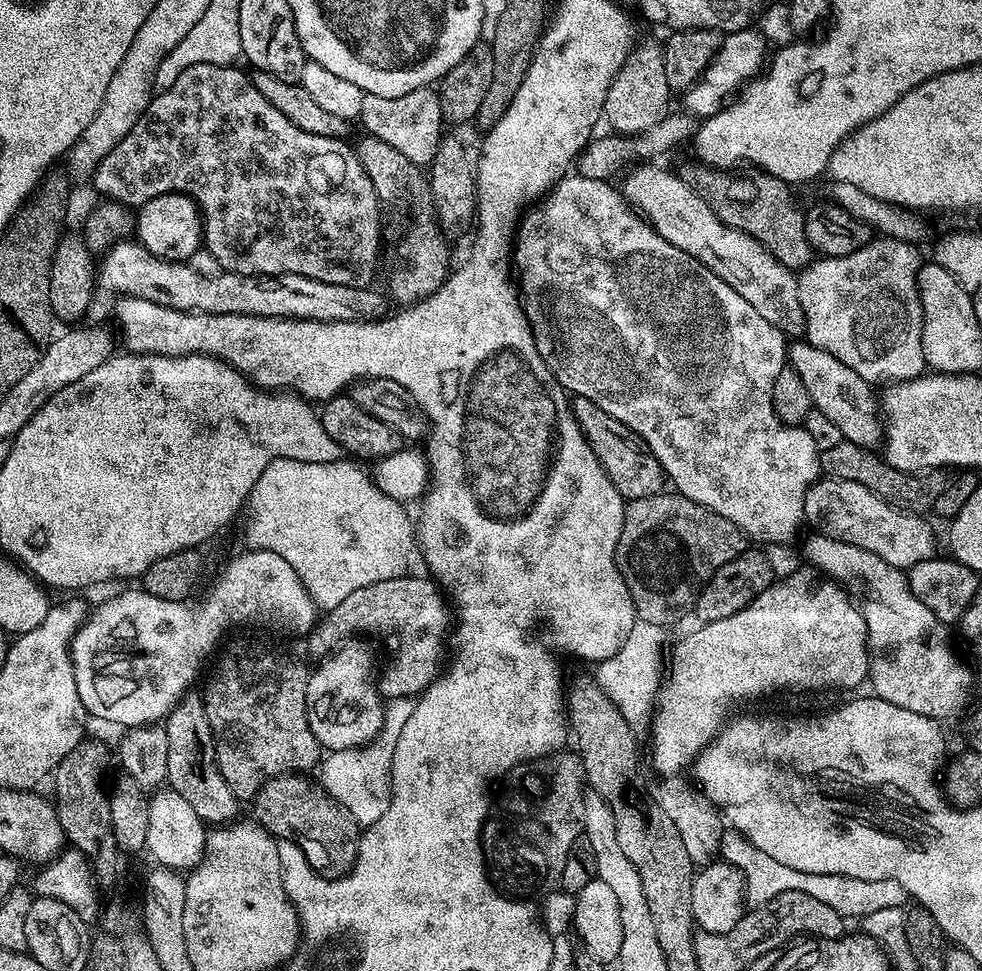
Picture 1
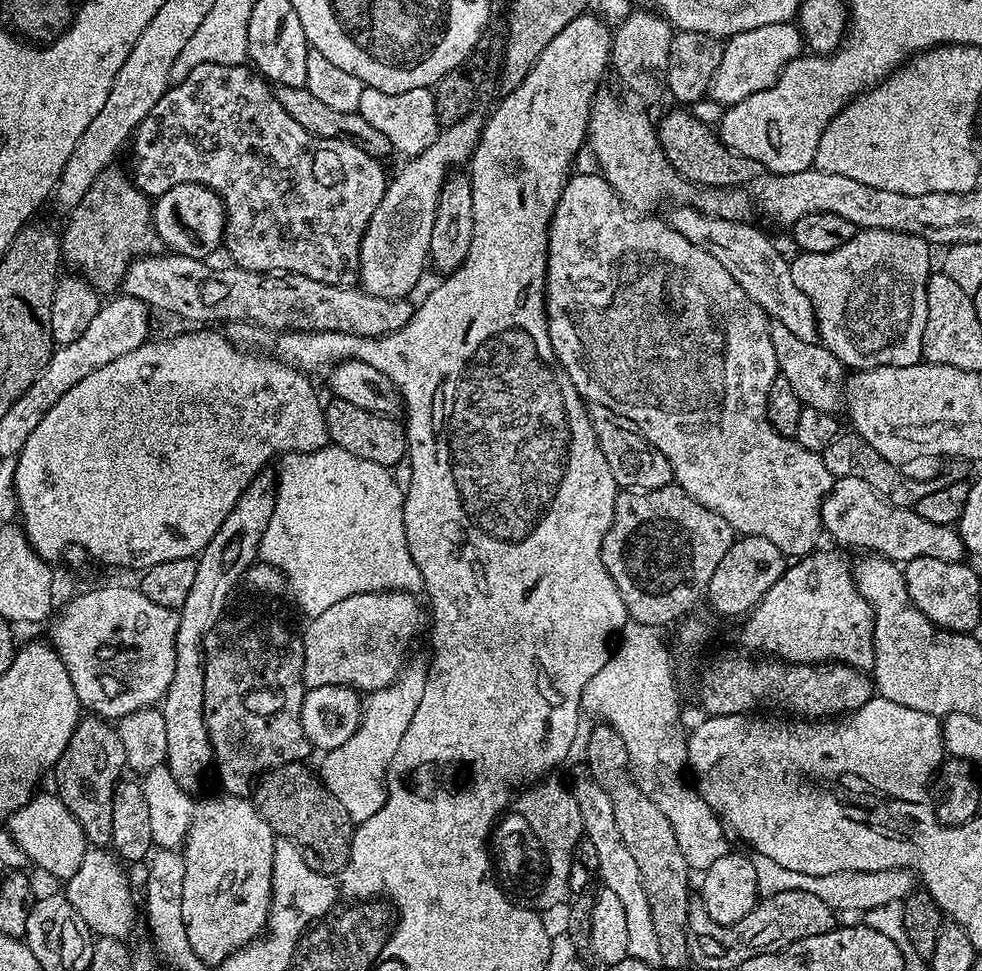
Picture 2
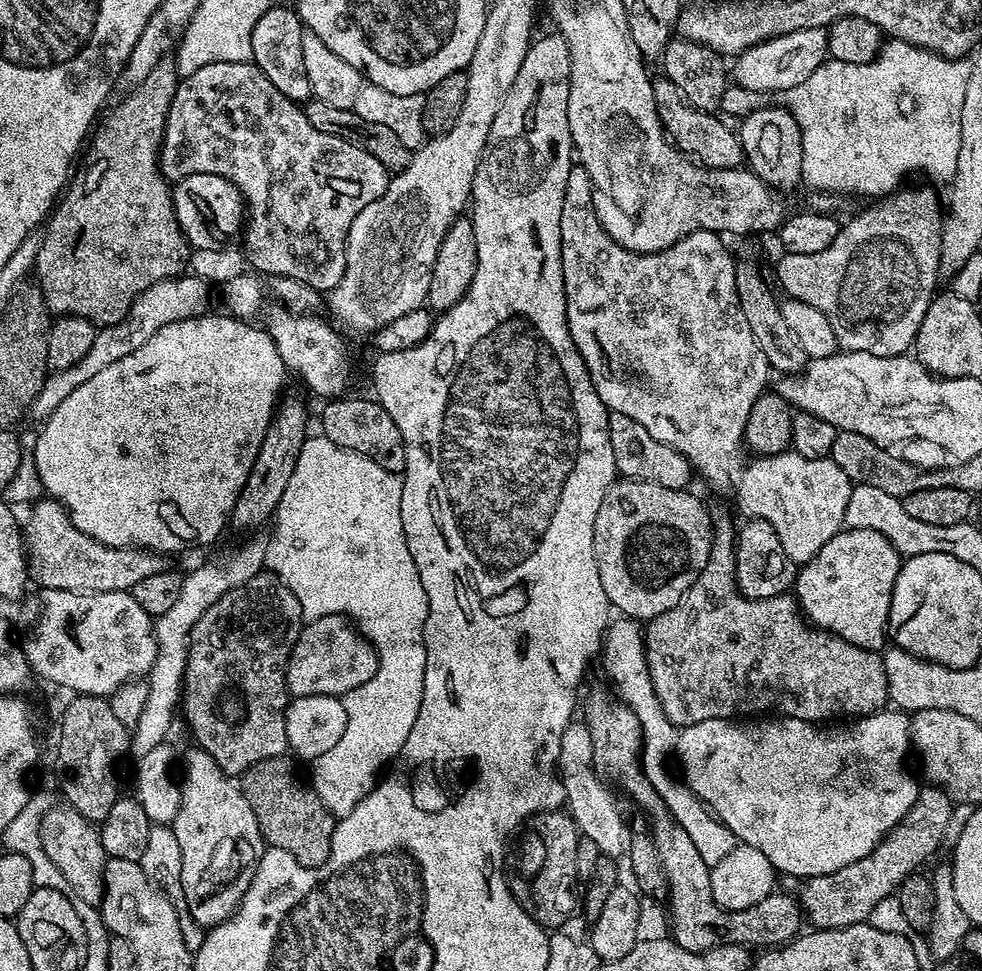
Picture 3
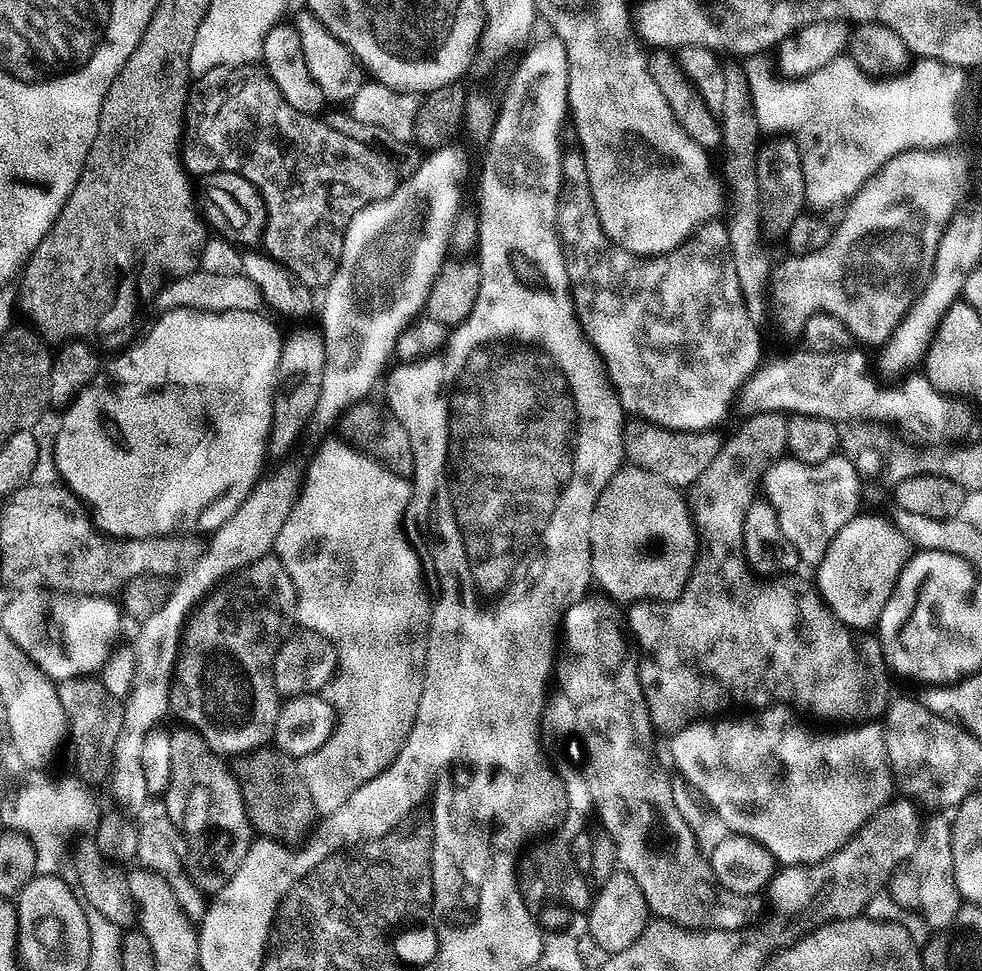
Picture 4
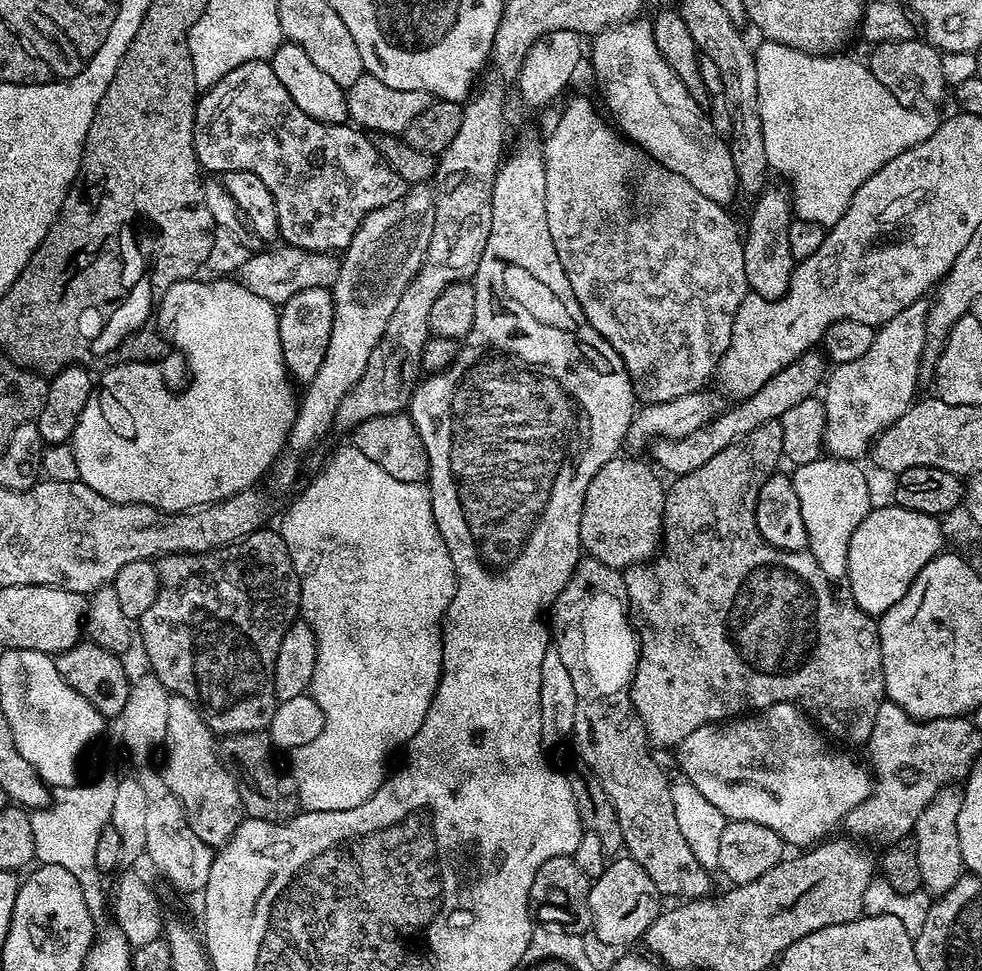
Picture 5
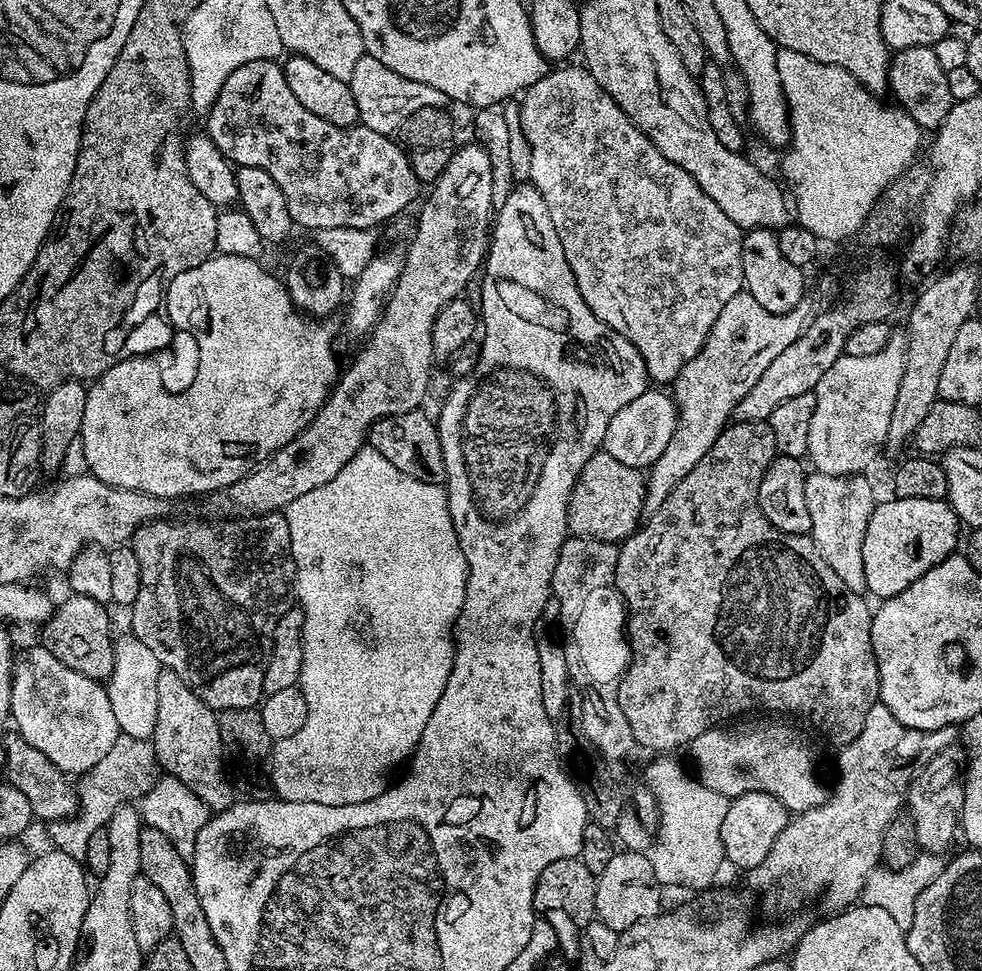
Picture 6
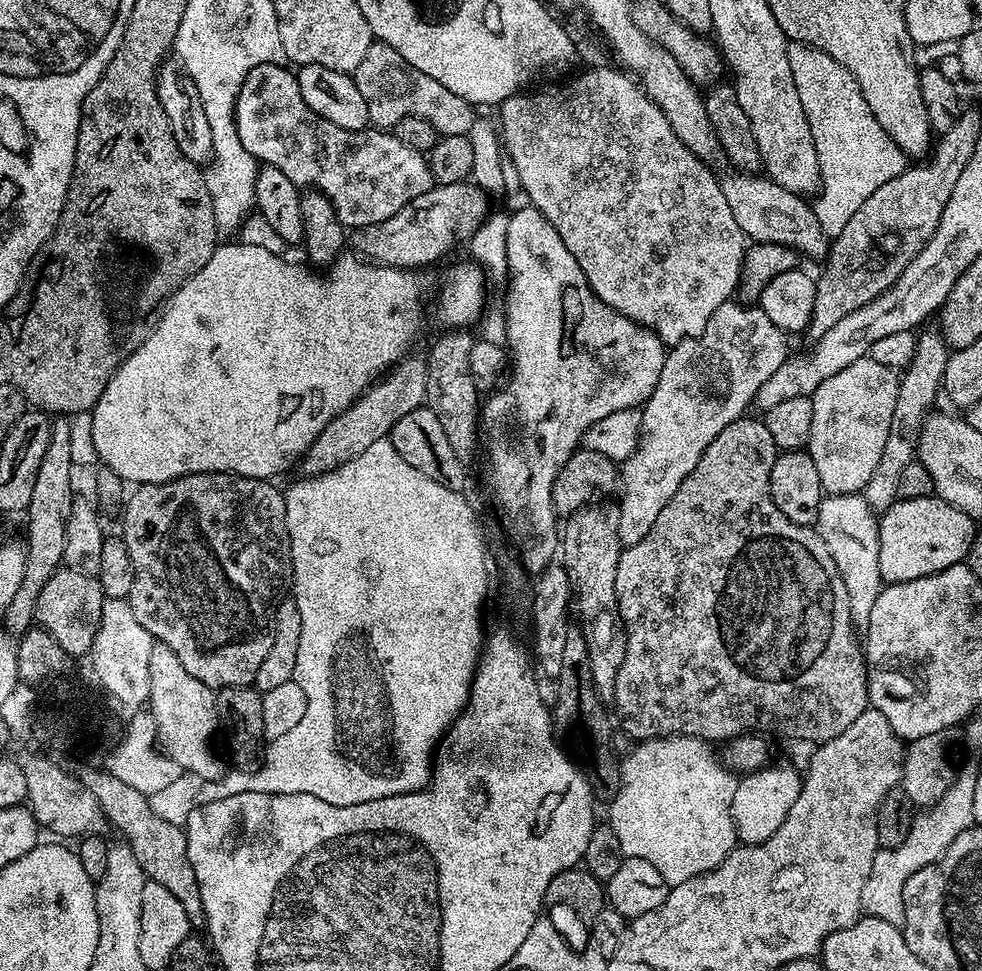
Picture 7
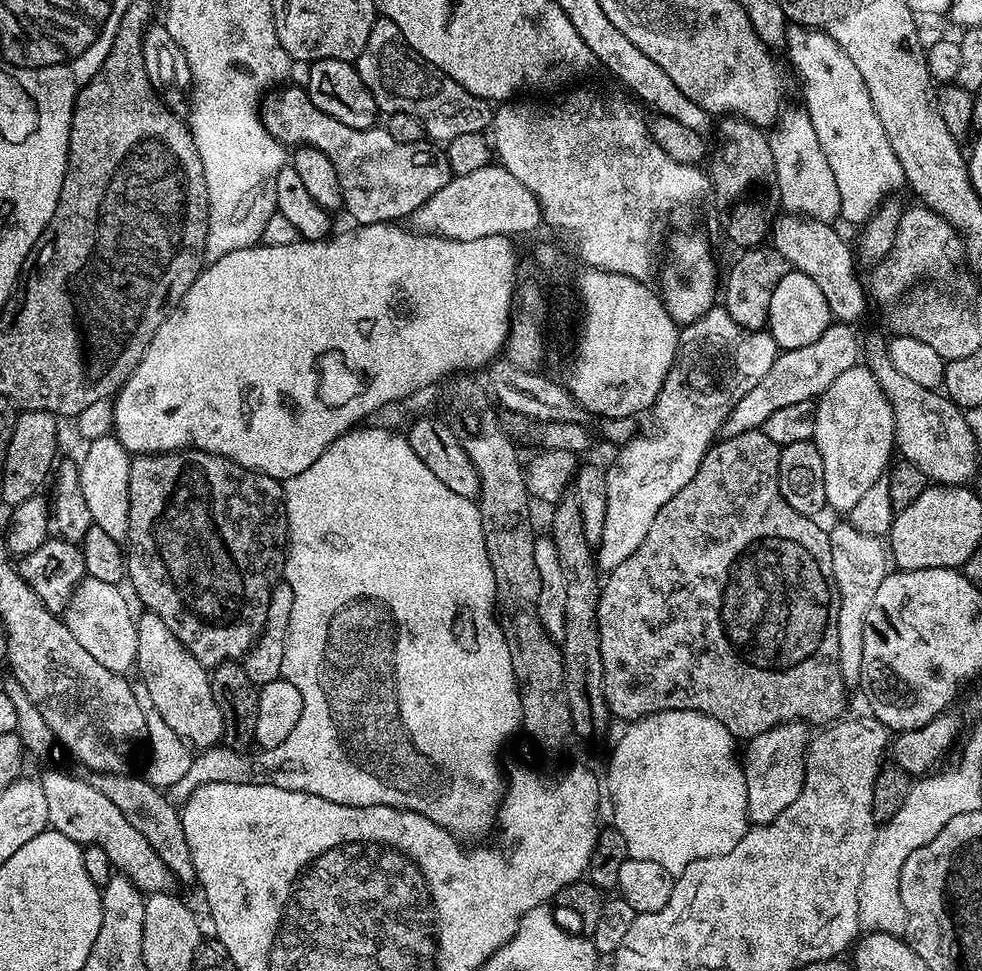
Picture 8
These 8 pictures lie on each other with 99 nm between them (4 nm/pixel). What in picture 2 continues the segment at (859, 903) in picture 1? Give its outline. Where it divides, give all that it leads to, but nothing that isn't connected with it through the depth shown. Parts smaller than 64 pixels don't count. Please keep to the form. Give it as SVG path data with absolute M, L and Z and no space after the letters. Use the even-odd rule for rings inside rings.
M756 854L752 856L752 865L756 871L758 890L761 897L782 894L786 890L802 890L806 894L815 894L822 898L826 906L837 913L856 912L863 914L866 910L874 910L874 906L884 906L886 902L902 902L917 887L918 880L909 869L887 868L877 872L839 872L838 874L802 874L798 870L786 870L786 866L778 866L774 858Z

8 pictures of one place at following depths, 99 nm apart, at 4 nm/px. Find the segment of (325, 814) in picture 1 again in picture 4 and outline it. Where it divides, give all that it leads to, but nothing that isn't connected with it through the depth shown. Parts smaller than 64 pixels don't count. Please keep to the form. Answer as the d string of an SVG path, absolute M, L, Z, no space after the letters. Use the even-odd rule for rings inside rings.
M275 746L255 748L252 752L243 752L235 757L231 761L230 771L238 782L238 790L242 790L242 802L246 806L248 820L261 837L293 842L313 827L318 813L293 757Z

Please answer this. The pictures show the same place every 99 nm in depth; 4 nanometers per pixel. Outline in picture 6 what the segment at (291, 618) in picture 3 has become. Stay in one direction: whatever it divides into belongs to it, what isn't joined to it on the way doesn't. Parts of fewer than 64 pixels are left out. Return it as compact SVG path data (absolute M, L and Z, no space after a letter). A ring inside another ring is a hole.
M283 511L267 512L261 516L245 516L243 518L224 518L221 524L207 524L204 520L172 520L161 518L143 524L132 535L130 546L134 554L138 554L138 562L142 566L142 587L138 590L138 598L130 605L132 612L132 632L135 639L141 640L158 658L158 662L167 671L178 674L188 683L194 694L206 702L213 712L219 714L226 710L242 710L256 708L264 696L264 671L268 665L268 655L272 649L272 627L286 614L294 604L294 585L296 583L296 564L292 560L290 546L290 526L286 522Z

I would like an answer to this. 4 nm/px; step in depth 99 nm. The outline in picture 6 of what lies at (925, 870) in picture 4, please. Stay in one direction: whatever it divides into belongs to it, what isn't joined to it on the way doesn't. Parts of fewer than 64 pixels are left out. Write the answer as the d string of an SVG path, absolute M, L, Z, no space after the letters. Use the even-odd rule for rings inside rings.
M955 743L934 754L934 758L917 771L908 788L906 812L914 822L916 837L925 853L944 854L955 842L956 836L958 840L960 812L964 809L966 756L964 760L963 750L959 743Z

